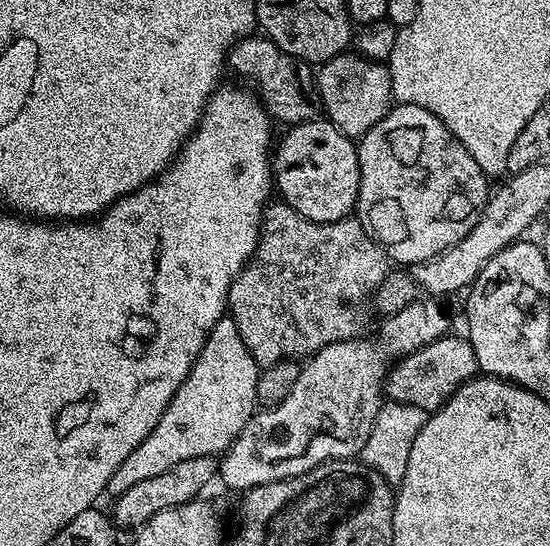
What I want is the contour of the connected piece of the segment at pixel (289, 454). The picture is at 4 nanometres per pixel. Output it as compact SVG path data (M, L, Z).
M435 298L414 300L384 319L387 321L379 328L379 340L338 340L336 344L316 352L300 367L297 382L293 382L293 390L289 390L285 399L275 408L256 411L231 447L222 453L217 468L221 480L223 476L229 487L246 490L257 484L272 484L278 480L288 480L291 476L303 476L317 465L332 460L358 457L369 438L369 430L373 430L379 409L385 403L385 381L393 361L448 335L447 316L439 304L442 303Z

